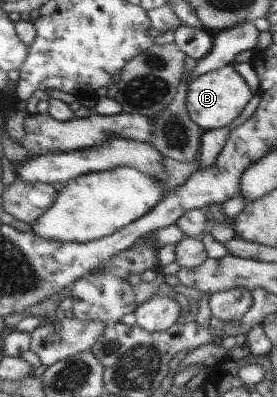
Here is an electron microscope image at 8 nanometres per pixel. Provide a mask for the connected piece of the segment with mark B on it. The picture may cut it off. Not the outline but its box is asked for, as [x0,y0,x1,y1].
[186,64,255,131]

